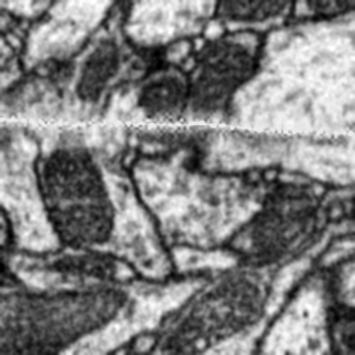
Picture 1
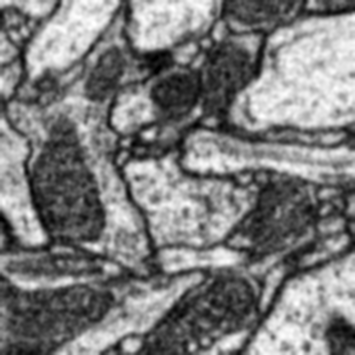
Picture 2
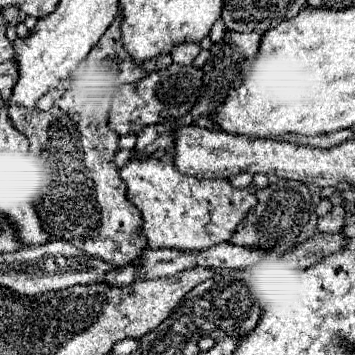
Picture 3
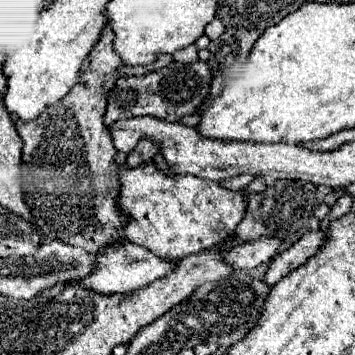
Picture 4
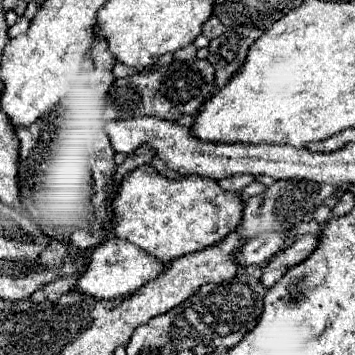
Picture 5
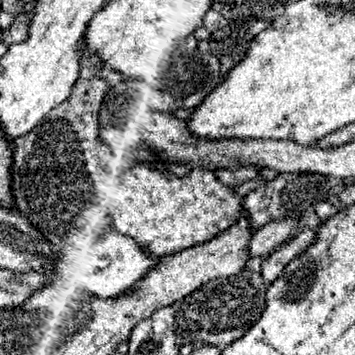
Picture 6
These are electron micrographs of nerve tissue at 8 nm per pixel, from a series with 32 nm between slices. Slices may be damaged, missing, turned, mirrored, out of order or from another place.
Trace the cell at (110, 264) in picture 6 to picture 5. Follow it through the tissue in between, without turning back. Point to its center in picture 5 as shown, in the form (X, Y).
(118, 268)

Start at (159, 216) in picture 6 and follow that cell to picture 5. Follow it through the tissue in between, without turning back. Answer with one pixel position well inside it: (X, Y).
(171, 218)

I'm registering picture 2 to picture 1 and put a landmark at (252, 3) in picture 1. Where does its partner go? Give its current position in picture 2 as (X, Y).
(260, 3)

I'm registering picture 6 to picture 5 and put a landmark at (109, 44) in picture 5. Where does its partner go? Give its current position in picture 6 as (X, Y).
(107, 50)

